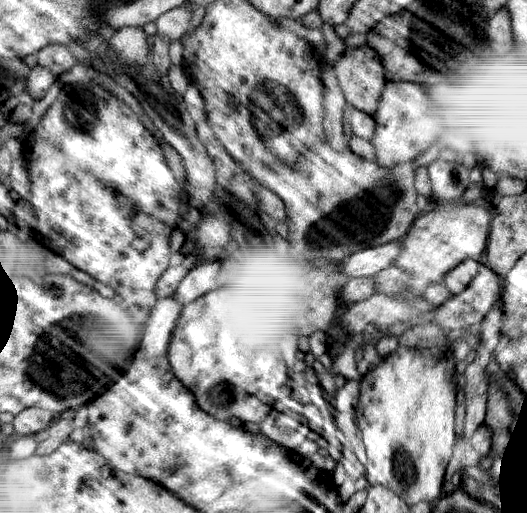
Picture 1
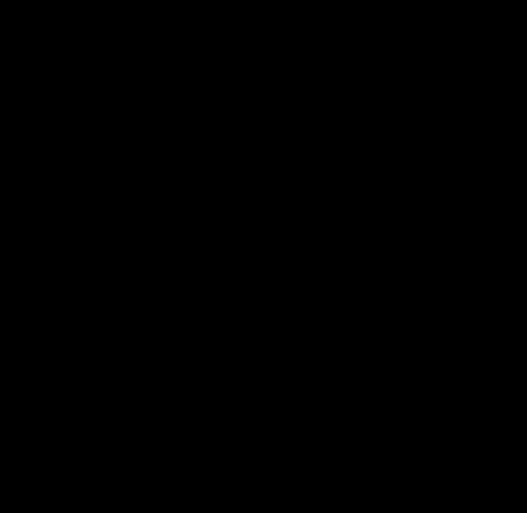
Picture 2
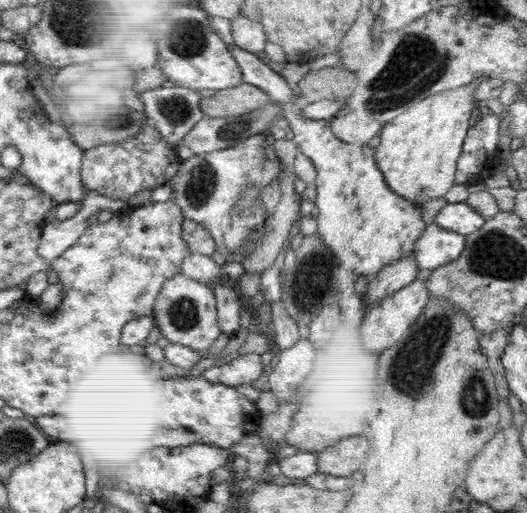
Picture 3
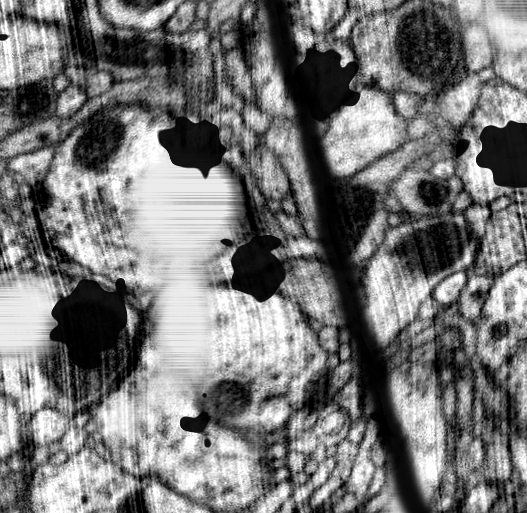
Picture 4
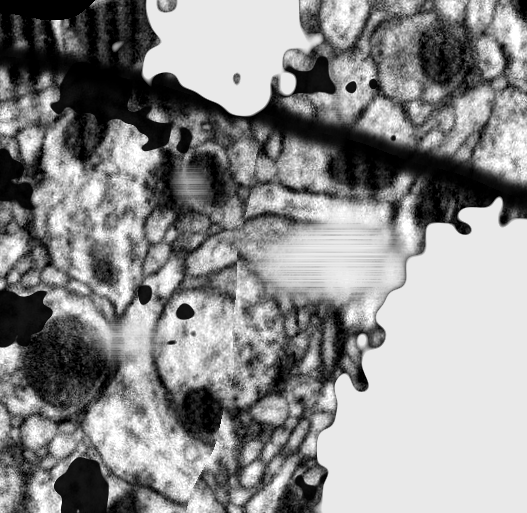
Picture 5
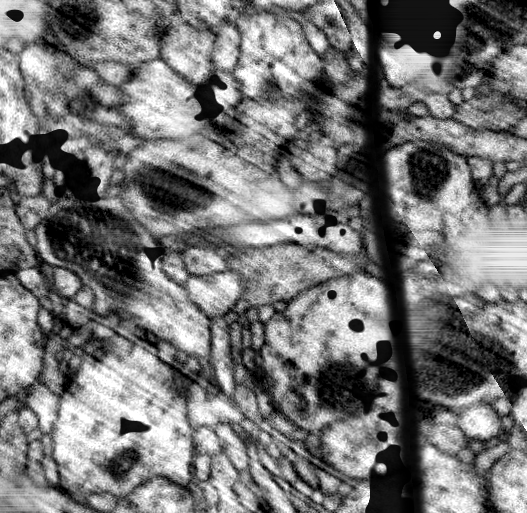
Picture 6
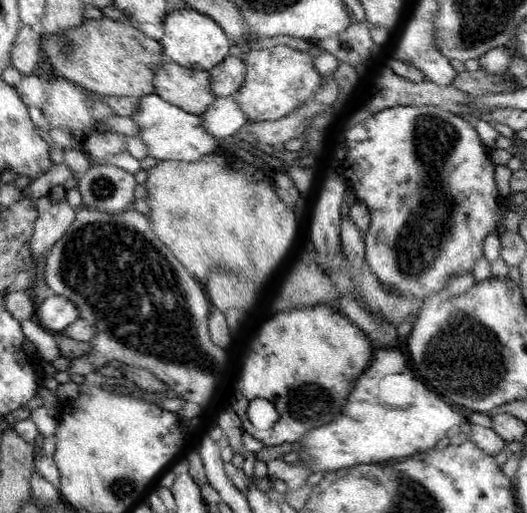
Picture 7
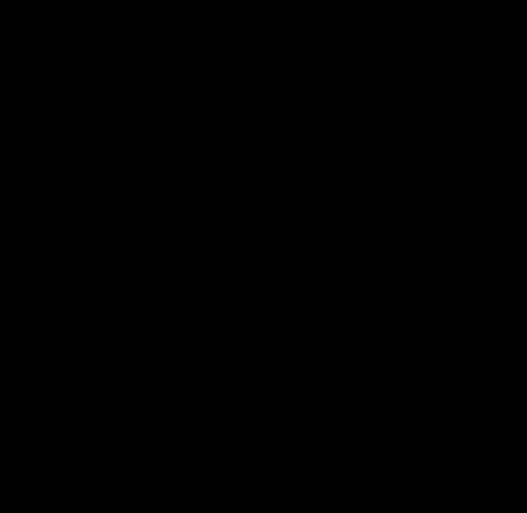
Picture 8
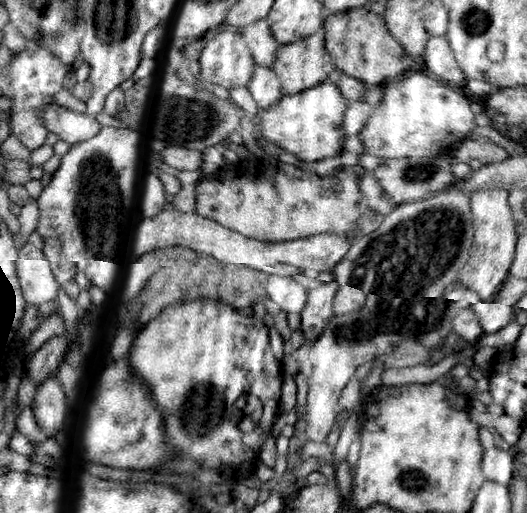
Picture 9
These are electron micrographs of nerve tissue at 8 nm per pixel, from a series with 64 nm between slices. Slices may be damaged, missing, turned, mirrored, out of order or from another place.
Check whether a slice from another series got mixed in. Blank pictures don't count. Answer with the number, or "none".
3

